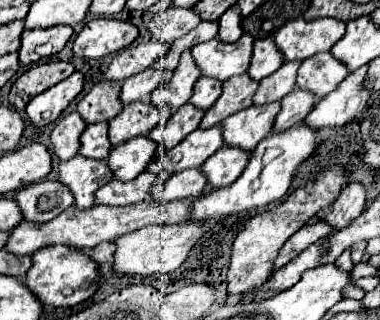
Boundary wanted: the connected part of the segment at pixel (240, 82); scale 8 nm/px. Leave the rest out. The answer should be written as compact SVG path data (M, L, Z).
M239 74L235 78L229 78L223 82L223 94L217 98L217 102L205 112L199 128L211 128L225 120L227 116L249 108L253 104L253 94L257 92L257 82L249 74Z

